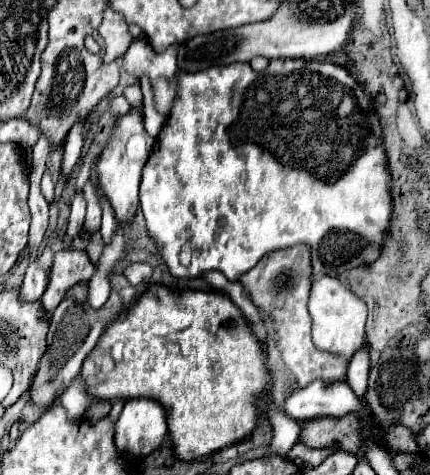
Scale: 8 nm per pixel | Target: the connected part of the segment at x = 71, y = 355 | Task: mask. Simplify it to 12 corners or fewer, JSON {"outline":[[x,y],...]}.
{"outline":[[115,290],[99,310],[69,298],[49,320],[29,388],[47,408],[79,376],[105,326],[123,310]]}

